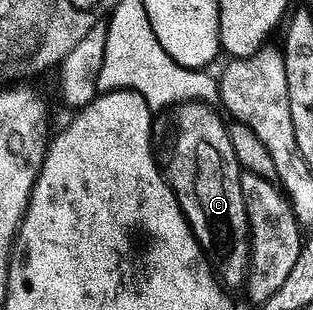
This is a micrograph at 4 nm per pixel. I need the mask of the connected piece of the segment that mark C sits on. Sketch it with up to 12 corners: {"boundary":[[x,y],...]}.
{"boundary":[[177,106],[157,162],[220,284],[242,288],[251,226],[228,124]]}

